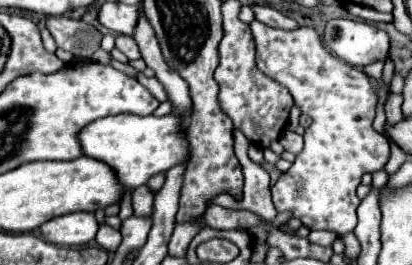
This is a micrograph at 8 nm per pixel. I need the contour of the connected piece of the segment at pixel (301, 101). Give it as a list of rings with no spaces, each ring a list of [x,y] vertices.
[[[251,22],[251,34],[257,44],[257,66],[263,74],[283,84],[293,96],[295,106],[301,114],[311,118],[311,124],[305,128],[303,140],[305,146],[293,166],[279,176],[279,180],[271,186],[271,196],[277,214],[289,212],[293,218],[299,218],[309,230],[333,230],[339,236],[351,232],[357,224],[355,210],[359,206],[359,198],[355,194],[361,184],[361,176],[365,172],[381,170],[389,158],[389,140],[373,130],[375,104],[377,94],[369,84],[369,78],[363,70],[343,64],[343,60],[331,56],[319,40],[319,34],[313,28],[297,28],[297,30],[275,30],[263,22]]]

